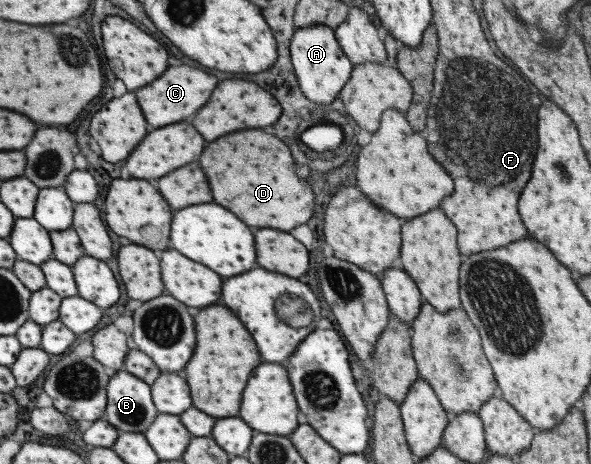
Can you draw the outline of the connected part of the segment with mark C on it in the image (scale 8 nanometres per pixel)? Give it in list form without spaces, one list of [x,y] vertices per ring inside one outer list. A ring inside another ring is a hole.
[[[181,64],[181,66],[167,68],[157,80],[147,84],[145,88],[135,90],[135,96],[137,96],[137,104],[139,104],[147,124],[151,124],[153,128],[161,128],[161,126],[181,122],[181,120],[193,116],[207,102],[215,84],[217,84],[217,80],[213,76],[209,76],[197,68]]]

